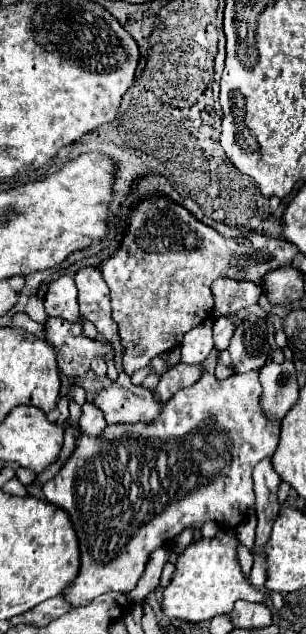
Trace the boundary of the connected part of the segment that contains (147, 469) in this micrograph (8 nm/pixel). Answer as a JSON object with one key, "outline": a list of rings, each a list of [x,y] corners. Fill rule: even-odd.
{"outline":[[[213,349],[211,355],[203,361],[205,373],[201,375],[201,379],[195,385],[181,389],[173,399],[169,399],[165,403],[165,417],[157,417],[153,423],[135,423],[135,425],[113,425],[113,427],[105,427],[103,435],[99,435],[99,437],[81,435],[77,439],[77,449],[71,455],[71,459],[65,463],[65,467],[57,473],[55,479],[51,479],[51,481],[45,483],[43,493],[45,493],[47,501],[53,503],[55,507],[65,509],[65,513],[69,515],[69,519],[73,519],[73,529],[77,531],[77,539],[79,539],[79,547],[81,547],[81,573],[77,573],[77,579],[73,579],[73,583],[69,587],[65,587],[65,591],[63,591],[65,599],[69,599],[69,603],[73,607],[87,605],[97,595],[103,595],[103,593],[109,593],[109,591],[117,591],[117,593],[129,593],[129,591],[133,591],[137,587],[139,577],[145,571],[145,563],[147,563],[149,553],[155,551],[157,547],[169,545],[173,541],[173,537],[179,535],[183,529],[195,529],[195,539],[199,537],[199,531],[201,531],[201,527],[203,527],[205,521],[215,521],[215,523],[221,523],[221,527],[235,529],[243,521],[245,513],[255,507],[255,491],[253,491],[251,471],[253,471],[253,467],[261,459],[271,457],[273,451],[277,449],[277,443],[279,443],[279,425],[273,423],[273,419],[269,419],[265,415],[265,411],[261,411],[261,383],[259,383],[257,373],[255,371],[235,373],[229,379],[219,381],[213,375],[213,369],[217,365],[217,355],[219,355],[219,351]],[[221,385],[229,385],[229,407],[225,405],[223,411],[221,411]]]}

